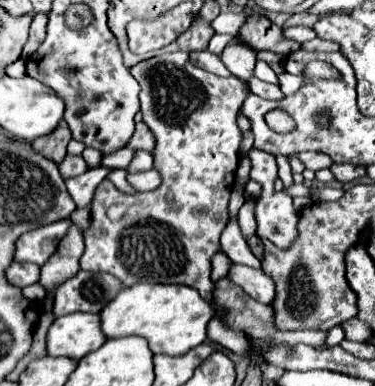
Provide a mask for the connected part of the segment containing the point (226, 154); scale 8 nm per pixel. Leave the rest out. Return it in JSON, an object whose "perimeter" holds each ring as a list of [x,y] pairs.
{"perimeter":[[[163,53],[151,59],[145,59],[137,65],[133,65],[129,69],[129,73],[137,79],[137,83],[141,85],[141,113],[143,113],[143,123],[147,123],[147,127],[151,129],[151,133],[155,135],[155,149],[153,149],[153,167],[161,173],[161,185],[153,191],[147,193],[121,193],[111,181],[103,181],[93,197],[93,207],[91,207],[91,227],[85,231],[85,253],[81,257],[81,269],[83,271],[101,271],[101,273],[111,273],[113,277],[117,277],[125,287],[131,287],[135,283],[175,283],[175,285],[191,285],[199,291],[199,295],[207,301],[211,301],[211,305],[215,305],[215,297],[211,297],[211,257],[219,251],[219,235],[225,229],[229,215],[227,215],[227,205],[229,205],[229,195],[231,195],[231,187],[235,183],[235,171],[239,165],[239,141],[241,141],[241,131],[237,127],[237,111],[243,105],[245,97],[249,95],[245,85],[235,79],[235,77],[217,77],[213,73],[207,73],[203,69],[197,69],[195,65],[189,63],[189,55],[187,53]]]}

